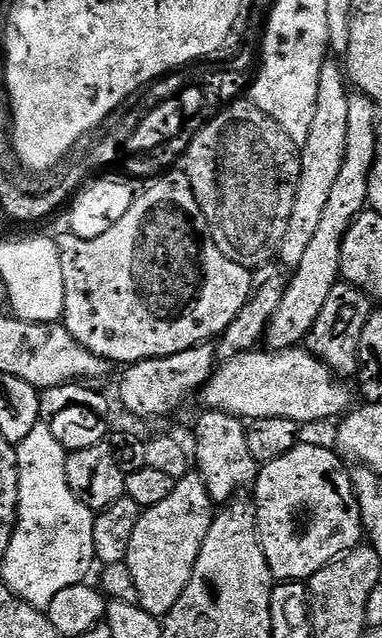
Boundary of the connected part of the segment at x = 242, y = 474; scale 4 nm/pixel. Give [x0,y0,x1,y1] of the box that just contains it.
[194,410,258,504]

